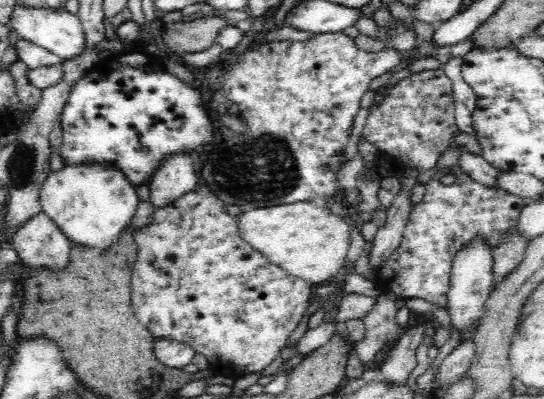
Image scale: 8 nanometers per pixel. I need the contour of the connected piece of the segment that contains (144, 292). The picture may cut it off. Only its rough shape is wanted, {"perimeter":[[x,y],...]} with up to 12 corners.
{"perimeter":[[195,190],[134,232],[135,316],[236,379],[311,283]]}

